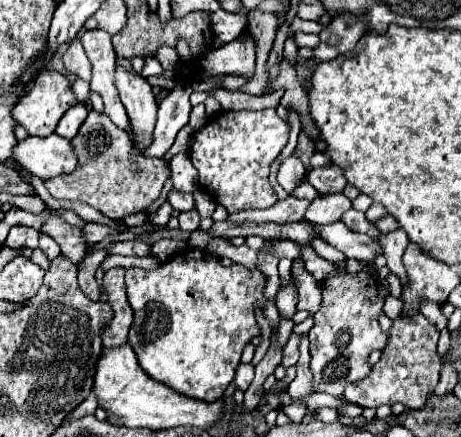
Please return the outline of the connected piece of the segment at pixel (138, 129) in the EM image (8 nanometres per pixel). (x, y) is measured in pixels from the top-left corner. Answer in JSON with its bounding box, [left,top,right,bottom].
[114,65,158,151]

